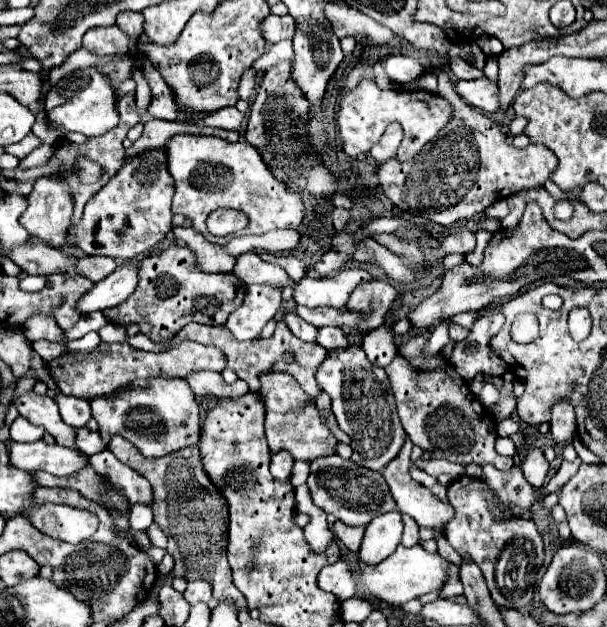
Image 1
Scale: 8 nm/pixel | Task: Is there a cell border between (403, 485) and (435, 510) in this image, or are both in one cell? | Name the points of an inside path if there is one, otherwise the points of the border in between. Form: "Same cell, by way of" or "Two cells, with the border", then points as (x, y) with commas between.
Same cell, by way of (414, 504)

